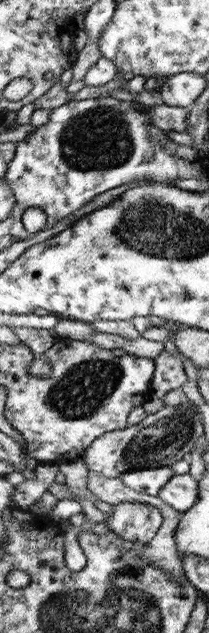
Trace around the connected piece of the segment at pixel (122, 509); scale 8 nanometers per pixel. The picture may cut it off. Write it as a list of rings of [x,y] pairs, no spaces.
[[[125,502],[114,508],[114,513],[105,519],[105,524],[125,540],[150,543],[161,530],[165,518],[153,504]]]

